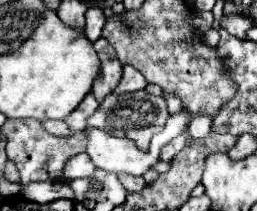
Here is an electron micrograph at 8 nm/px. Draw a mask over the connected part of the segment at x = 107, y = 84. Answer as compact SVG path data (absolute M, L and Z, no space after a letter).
M104 37L94 41L92 45L94 45L94 49L98 53L98 59L100 59L100 73L94 79L92 93L98 101L102 101L118 85L118 81L122 77L122 65L116 57L116 51L112 49L112 45Z

